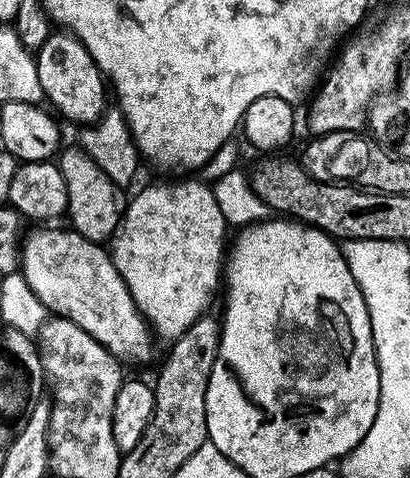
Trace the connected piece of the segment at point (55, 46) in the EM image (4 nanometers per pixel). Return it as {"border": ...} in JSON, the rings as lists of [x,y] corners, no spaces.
{"border":[[[56,30],[46,38],[46,42],[42,42],[35,57],[38,82],[42,82],[44,100],[52,103],[51,107],[61,117],[64,115],[66,119],[73,120],[76,126],[96,124],[106,109],[106,77],[101,74],[94,58],[90,58],[90,50],[86,50],[86,46],[82,46],[82,42],[71,32]]]}

